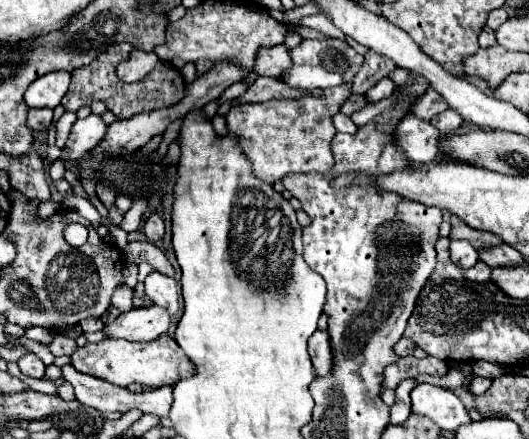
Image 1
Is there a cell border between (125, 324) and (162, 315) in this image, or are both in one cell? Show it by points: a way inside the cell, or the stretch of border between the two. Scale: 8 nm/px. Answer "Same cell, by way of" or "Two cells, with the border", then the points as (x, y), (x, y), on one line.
Same cell, by way of (141, 319)

